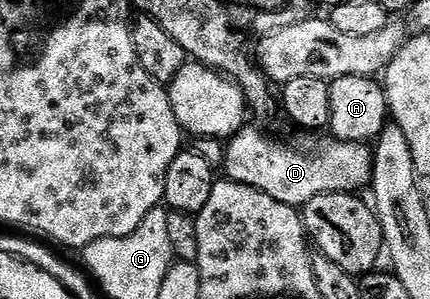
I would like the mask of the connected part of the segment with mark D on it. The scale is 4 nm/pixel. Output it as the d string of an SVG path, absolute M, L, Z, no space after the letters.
M245 127L239 129L227 142L224 151L223 176L230 181L254 187L278 203L302 207L323 193L356 193L360 188L372 184L372 149L359 141L338 141L331 135L324 135L320 149L310 142L301 145L287 145L275 141L260 129Z

